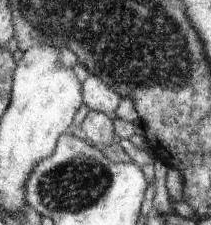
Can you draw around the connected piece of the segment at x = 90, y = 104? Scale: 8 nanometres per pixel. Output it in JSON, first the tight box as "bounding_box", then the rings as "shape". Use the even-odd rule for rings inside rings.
{"bounding_box":[82,75,121,113],"shape":[[[93,75],[82,83],[82,99],[84,104],[91,110],[105,113],[115,112],[121,95],[117,94],[106,82]]]}

